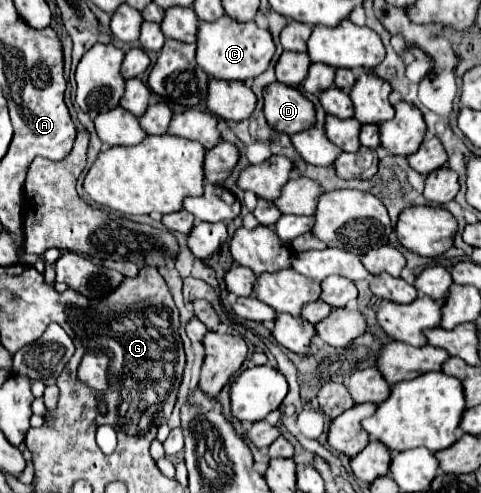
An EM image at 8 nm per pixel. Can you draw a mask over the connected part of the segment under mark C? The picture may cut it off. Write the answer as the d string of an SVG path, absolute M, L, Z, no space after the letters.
M223 16L215 22L201 22L197 32L197 64L207 72L209 78L221 80L249 80L267 70L275 54L275 44L269 30L261 30L255 22L235 22Z

